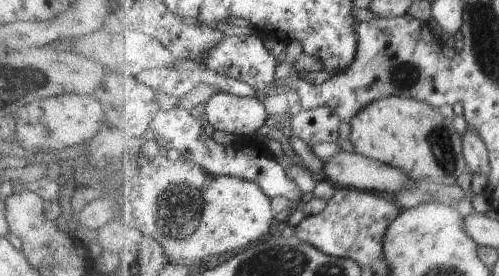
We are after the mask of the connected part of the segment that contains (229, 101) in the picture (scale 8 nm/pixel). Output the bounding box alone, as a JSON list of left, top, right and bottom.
[204,91,268,139]

